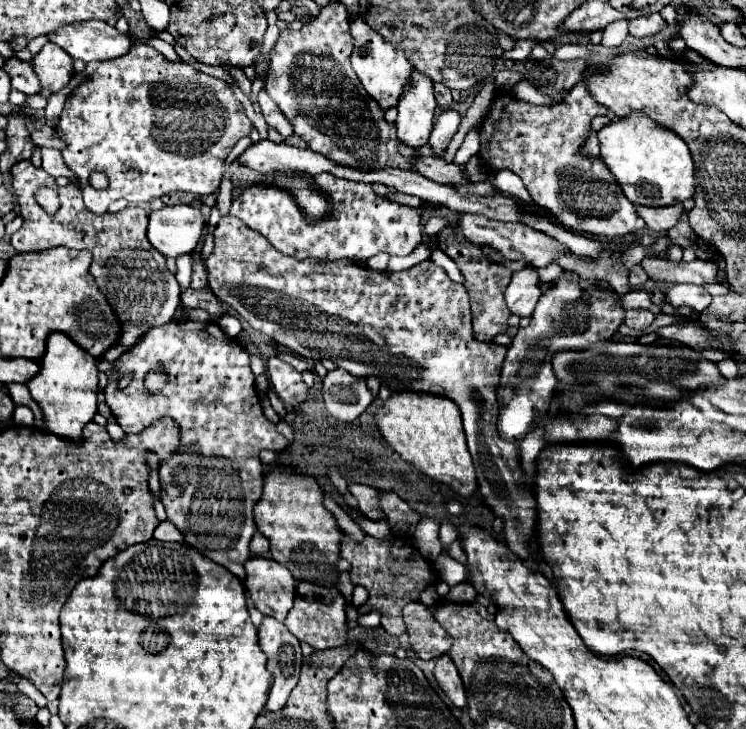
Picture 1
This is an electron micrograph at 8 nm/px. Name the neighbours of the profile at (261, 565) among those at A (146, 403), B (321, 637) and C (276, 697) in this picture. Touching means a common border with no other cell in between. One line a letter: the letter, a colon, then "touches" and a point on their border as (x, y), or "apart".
A: touches (245, 569)
B: touches (293, 601)
C: touches (273, 618)

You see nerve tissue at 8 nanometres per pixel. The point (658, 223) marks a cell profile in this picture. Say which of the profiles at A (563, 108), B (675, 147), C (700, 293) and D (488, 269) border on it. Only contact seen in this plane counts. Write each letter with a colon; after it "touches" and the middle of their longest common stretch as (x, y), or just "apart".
A: touches (641, 218)
B: touches (659, 207)
C: apart
D: apart

